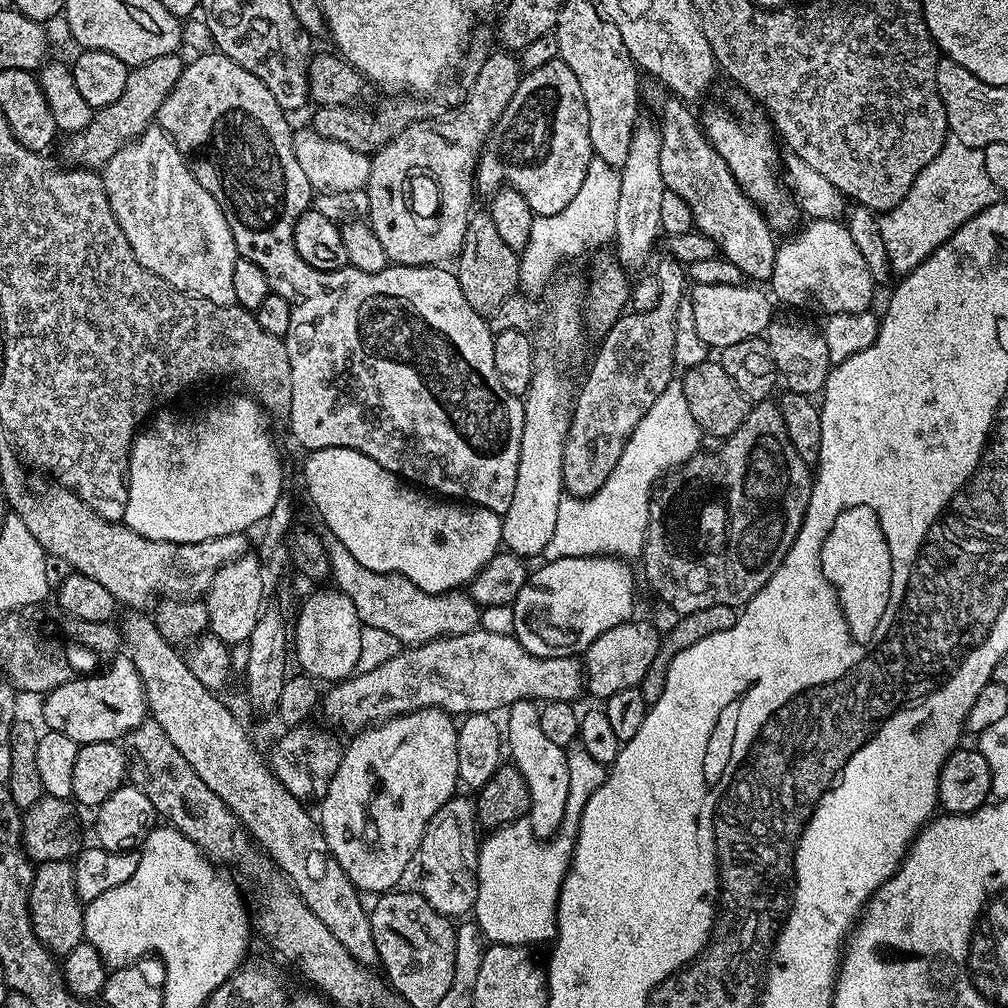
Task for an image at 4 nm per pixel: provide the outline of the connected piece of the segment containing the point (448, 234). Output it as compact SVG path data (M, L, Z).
M508 50L489 51L488 57L482 65L482 70L478 72L478 76L474 78L468 88L468 97L453 110L449 116L440 116L437 120L420 120L417 124L405 123L400 131L396 133L388 144L382 145L374 152L371 157L372 165L370 166L370 178L368 179L367 191L369 194L369 212L367 221L372 225L374 234L378 234L378 242L382 242L382 250L388 255L392 264L419 264L421 266L440 266L445 262L451 261L457 255L464 241L466 234L466 226L468 225L468 217L473 211L472 192L474 193L474 173L476 165L480 158L480 151L484 149L484 141L488 135L492 133L492 127L498 122L498 118L502 114L502 110L506 110L506 106L510 102L510 98L514 98L514 94L518 90L522 79L522 69L519 59L511 51Z

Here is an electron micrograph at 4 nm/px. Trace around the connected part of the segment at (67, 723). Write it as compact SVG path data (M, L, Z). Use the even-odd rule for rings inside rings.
M117 654L111 657L109 664L112 665L105 672L100 672L97 676L80 676L77 680L76 677L69 678L65 684L43 697L44 720L51 731L66 734L66 738L74 738L78 745L107 740L116 742L145 720L148 716L148 703L144 697L142 678L138 678L138 670L134 670L134 662L127 654Z

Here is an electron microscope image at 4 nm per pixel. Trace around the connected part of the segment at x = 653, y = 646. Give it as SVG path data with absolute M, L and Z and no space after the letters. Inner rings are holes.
M634 623L616 625L598 634L598 638L594 638L592 644L583 650L582 663L589 693L607 698L618 694L618 690L634 688L642 682L646 670L650 668L650 662L658 654L662 636L648 624Z

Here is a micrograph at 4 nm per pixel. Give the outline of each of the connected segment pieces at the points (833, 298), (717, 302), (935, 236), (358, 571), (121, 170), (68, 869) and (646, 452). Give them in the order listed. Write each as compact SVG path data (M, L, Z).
M809 219L807 223L805 228L797 227L789 240L781 239L777 243L771 295L792 308L812 308L817 304L824 314L869 311L873 307L872 275L847 227L840 220Z
M743 283L734 286L697 284L691 289L690 307L694 330L698 330L698 338L702 338L702 342L707 344L709 349L719 350L734 346L734 342L742 342L755 336L763 337L767 333L768 326L774 319L773 301L767 291L759 292L756 288L759 287Z
M955 138L945 140L936 157L914 178L906 196L876 221L893 273L907 274L917 268L968 219L1001 196L1000 189L990 182L990 174L986 174L983 151Z
M325 531L322 539L332 567L331 579L336 580L338 591L354 602L354 610L358 610L361 625L384 630L398 638L404 646L425 644L437 640L439 636L466 634L481 627L481 605L475 604L467 591L440 592L437 596L423 592L405 576L366 570L366 566L362 566L362 562L358 562L358 558L354 558L354 554L350 554L350 550L346 550L346 546L342 546L342 542L338 542L332 532Z
M149 126L142 135L136 137L126 146L122 146L122 150L118 150L118 154L114 154L114 158L110 158L110 162L104 165L102 175L106 198L110 202L110 210L114 210L114 218L118 222L118 226L122 226L122 234L126 234L126 242L130 242L130 246L134 250L134 258L138 258L138 262L142 266L146 266L146 270L158 274L158 278L165 280L170 287L177 288L180 292L186 292L190 296L201 296L215 304L236 304L234 298L234 262L238 259L238 253L234 234L230 230L230 222L226 222L226 214L222 214L222 206L218 206L218 202L214 202L214 198L202 187L198 178L194 178L187 160L178 150L176 143L160 127Z
M51 860L35 865L28 895L28 913L38 942L50 949L53 956L62 958L70 954L74 946L85 943L84 904L74 886L72 860Z
M673 382L654 398L654 406L646 410L646 414L638 422L630 434L612 473L606 478L604 485L592 496L561 496L558 502L558 514L554 518L554 534L550 534L550 542L546 542L542 553L545 561L564 559L567 556L613 556L629 558L639 557L644 550L644 538L648 525L648 500L652 496L654 485L665 474L677 469L681 464L695 456L701 447L702 430L694 422L690 414L690 406L686 406L684 385Z

